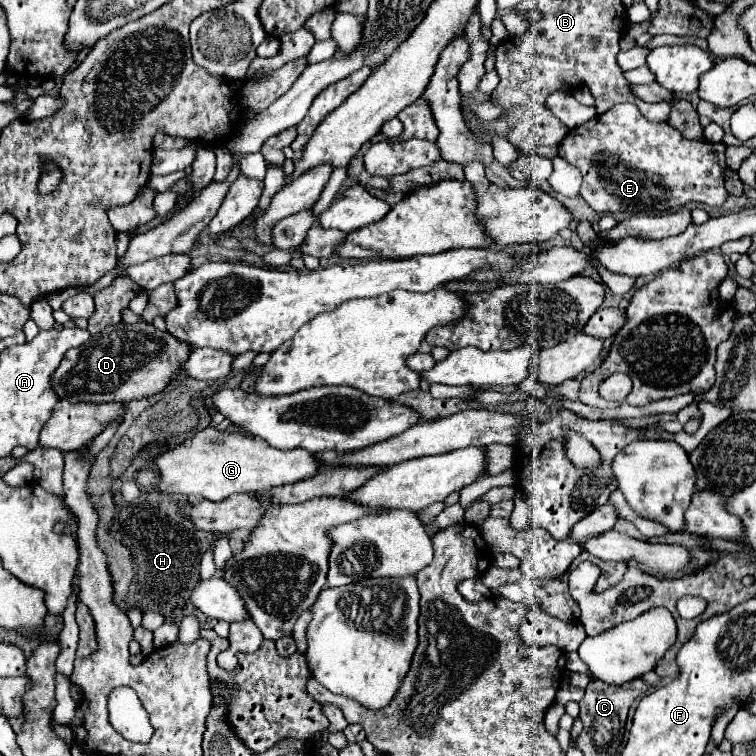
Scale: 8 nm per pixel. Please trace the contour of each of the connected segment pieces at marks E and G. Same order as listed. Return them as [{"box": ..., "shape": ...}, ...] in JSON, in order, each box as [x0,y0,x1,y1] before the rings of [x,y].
[{"box":[559,103,727,213],"shape":[[[631,103],[615,105],[615,109],[609,109],[603,115],[597,115],[595,119],[587,121],[585,125],[575,127],[567,133],[567,137],[559,143],[559,157],[563,157],[567,163],[575,165],[583,175],[583,189],[591,193],[583,195],[597,195],[599,187],[599,199],[585,199],[591,209],[599,213],[617,213],[617,211],[655,211],[657,205],[663,209],[675,209],[685,203],[703,203],[709,207],[723,205],[727,199],[725,191],[725,143],[709,143],[709,141],[691,141],[685,139],[677,129],[673,129],[669,123],[651,123],[647,121],[639,109]]]},{"box":[151,425,319,501],"shape":[[[215,425],[197,431],[189,439],[189,445],[181,443],[175,449],[155,455],[151,465],[159,473],[159,483],[155,485],[157,491],[209,501],[223,501],[233,493],[261,493],[271,487],[303,481],[319,471],[319,463],[305,449],[273,449],[263,439],[217,431]]]}]

